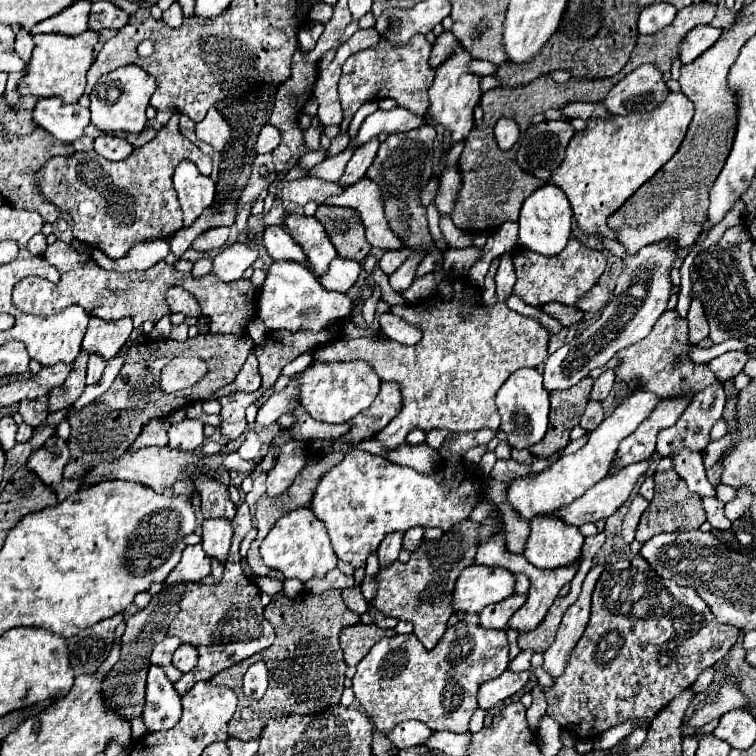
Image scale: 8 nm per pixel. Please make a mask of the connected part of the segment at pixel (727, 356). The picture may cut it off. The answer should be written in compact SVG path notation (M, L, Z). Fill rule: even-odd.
M730 351L730 353L724 353L716 359L712 359L708 365L720 381L726 381L726 379L736 377L742 371L742 367L746 365L746 361L748 361L746 351Z

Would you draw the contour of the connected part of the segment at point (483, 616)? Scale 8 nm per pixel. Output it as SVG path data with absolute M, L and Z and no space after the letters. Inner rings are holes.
M512 593L510 597L506 597L504 601L492 603L488 605L482 613L480 613L480 625L486 629L506 629L508 619L524 605L524 601L528 599L528 595L520 595L520 593Z

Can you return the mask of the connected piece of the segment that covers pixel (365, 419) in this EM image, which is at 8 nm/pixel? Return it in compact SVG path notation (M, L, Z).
M382 383L382 389L368 411L356 415L350 423L352 429L342 437L342 441L364 441L378 435L402 409L402 393L400 385Z

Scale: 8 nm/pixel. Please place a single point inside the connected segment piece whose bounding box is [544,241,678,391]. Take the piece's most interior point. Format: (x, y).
(642, 292)

